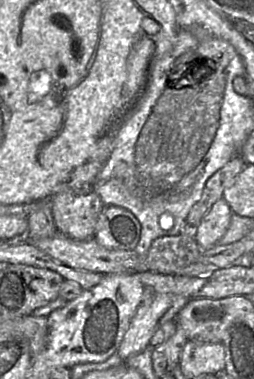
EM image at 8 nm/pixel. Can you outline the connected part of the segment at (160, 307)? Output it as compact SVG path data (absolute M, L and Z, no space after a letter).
M144 287L142 300L116 351L122 360L143 352L151 337L167 321L175 319L190 299L181 295L161 293Z

